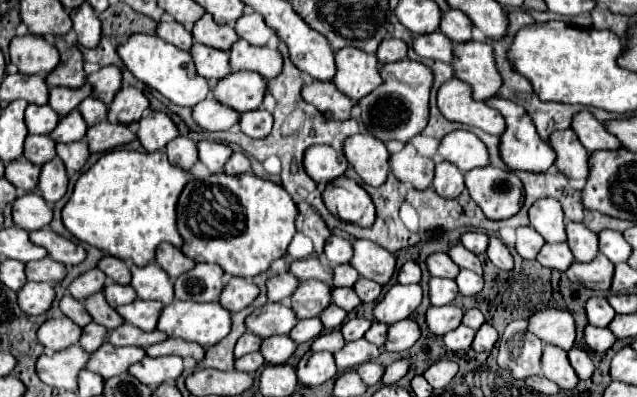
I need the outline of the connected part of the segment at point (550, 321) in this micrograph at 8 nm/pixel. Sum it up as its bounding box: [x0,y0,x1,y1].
[529,310,575,350]

